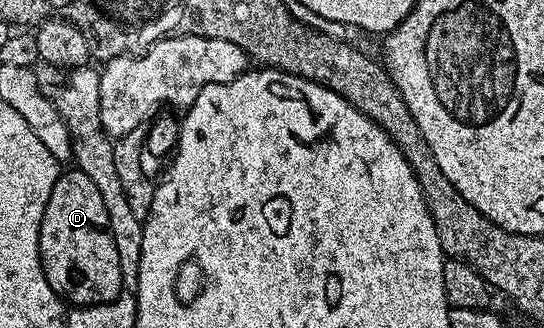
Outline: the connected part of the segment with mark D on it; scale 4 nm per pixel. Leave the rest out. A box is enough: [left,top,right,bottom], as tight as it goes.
[40,167,124,306]

